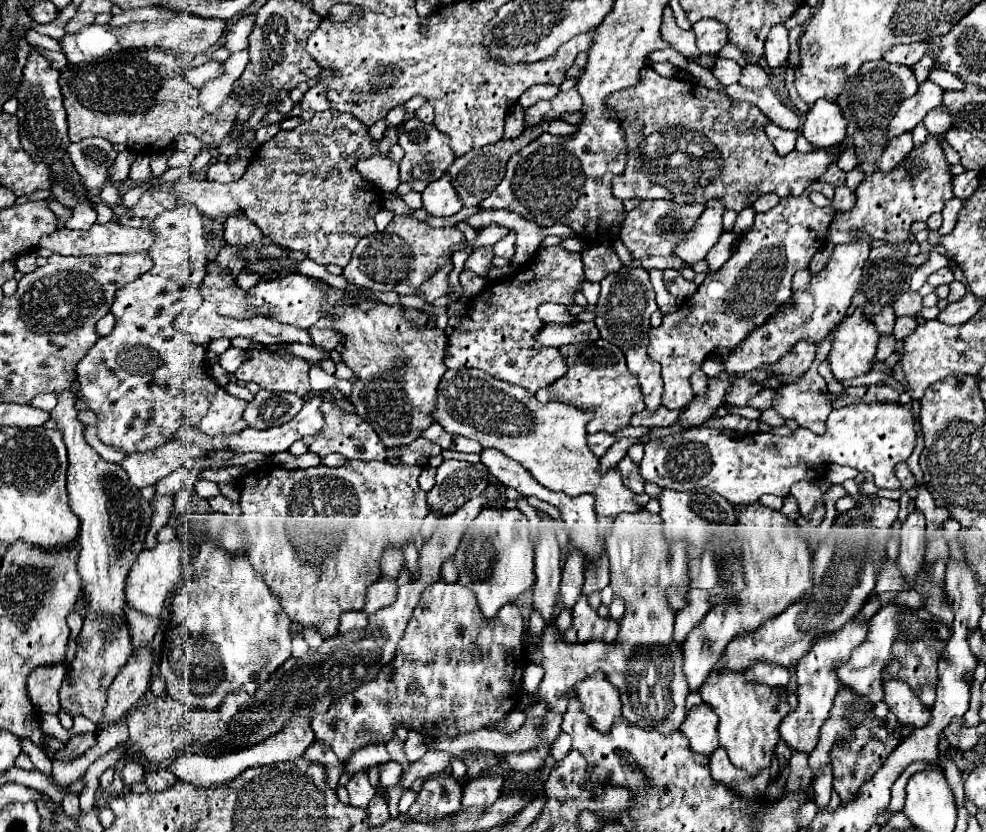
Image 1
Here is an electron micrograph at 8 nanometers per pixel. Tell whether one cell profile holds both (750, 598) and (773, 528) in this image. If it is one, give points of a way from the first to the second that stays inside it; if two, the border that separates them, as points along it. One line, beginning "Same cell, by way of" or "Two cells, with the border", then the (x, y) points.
Same cell, by way of (771, 564)

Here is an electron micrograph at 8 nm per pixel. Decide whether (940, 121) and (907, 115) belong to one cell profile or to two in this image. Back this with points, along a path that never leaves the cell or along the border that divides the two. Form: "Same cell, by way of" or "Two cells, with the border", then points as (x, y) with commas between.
Two cells, with the border (923, 122), (923, 119), (926, 117), (926, 114), (930, 112), (930, 110), (936, 109), (938, 106), (942, 105)

